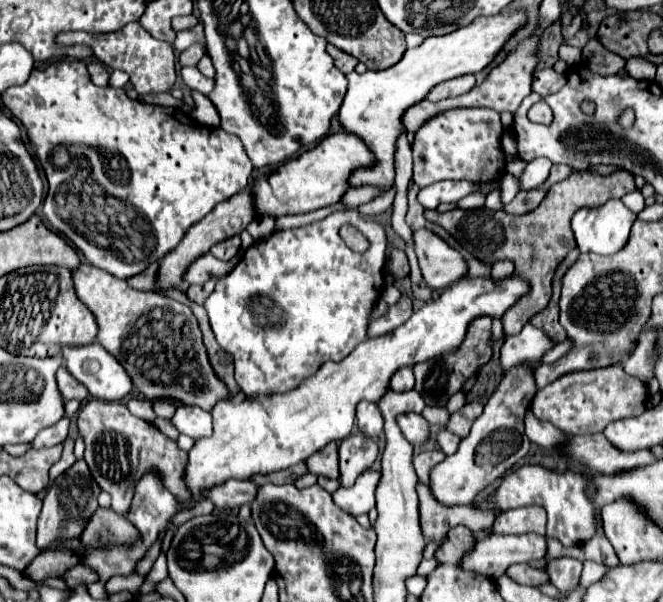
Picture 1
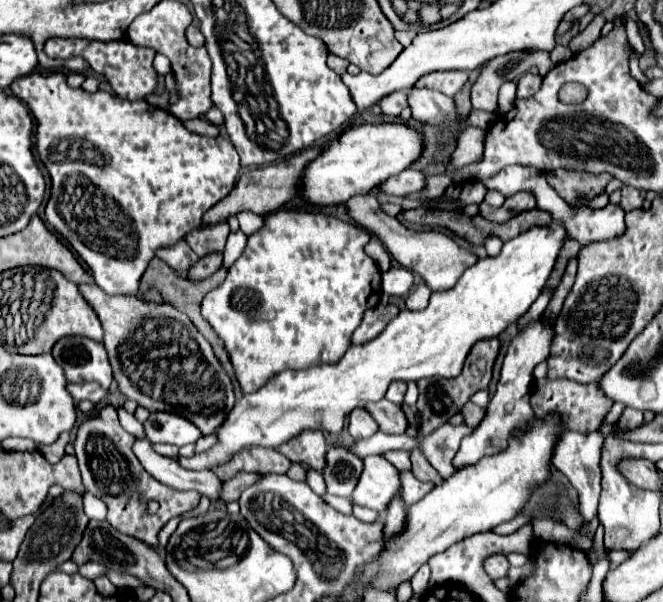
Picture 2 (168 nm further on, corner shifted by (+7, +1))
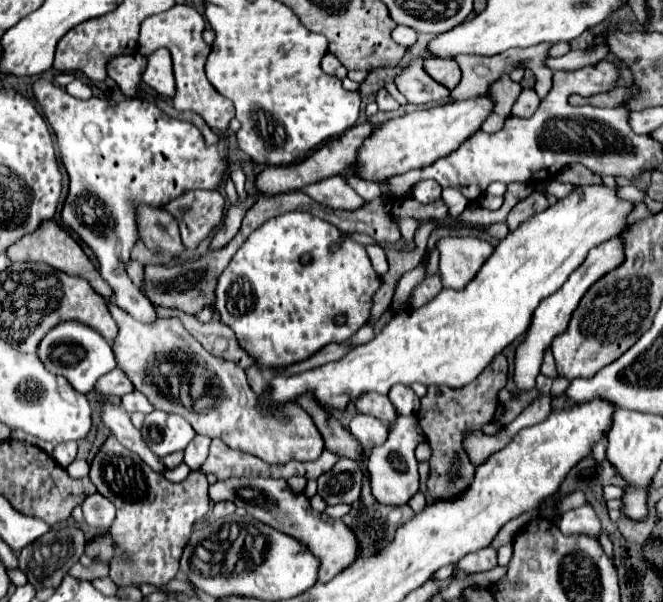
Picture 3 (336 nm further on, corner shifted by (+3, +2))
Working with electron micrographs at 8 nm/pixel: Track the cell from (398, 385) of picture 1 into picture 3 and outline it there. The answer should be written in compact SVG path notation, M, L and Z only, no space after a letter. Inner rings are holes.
M394 385L388 393L392 405L396 407L398 415L404 415L404 417L410 417L410 415L416 415L418 409L420 409L420 397L416 397L416 393L412 393L410 387L404 387L404 385Z

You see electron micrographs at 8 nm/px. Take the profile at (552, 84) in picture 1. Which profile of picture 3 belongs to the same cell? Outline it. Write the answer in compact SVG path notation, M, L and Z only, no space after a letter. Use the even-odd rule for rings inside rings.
M524 89L518 97L518 101L512 107L512 115L514 117L532 117L534 111L538 109L538 105L540 105L540 99L538 99L536 91L534 89Z

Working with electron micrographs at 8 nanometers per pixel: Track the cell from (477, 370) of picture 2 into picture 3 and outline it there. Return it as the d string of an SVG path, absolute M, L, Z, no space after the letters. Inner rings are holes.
M504 355L496 357L492 365L470 385L452 389L452 387L440 387L430 385L428 393L422 397L422 405L418 411L418 423L426 435L426 441L432 447L430 457L430 481L428 481L428 493L434 499L440 501L452 501L452 497L460 497L468 485L472 485L472 477L476 475L476 465L468 461L468 455L462 449L464 433L468 429L478 429L476 433L482 433L482 427L492 423L494 413L498 409L498 393L504 389L508 381L508 361Z

